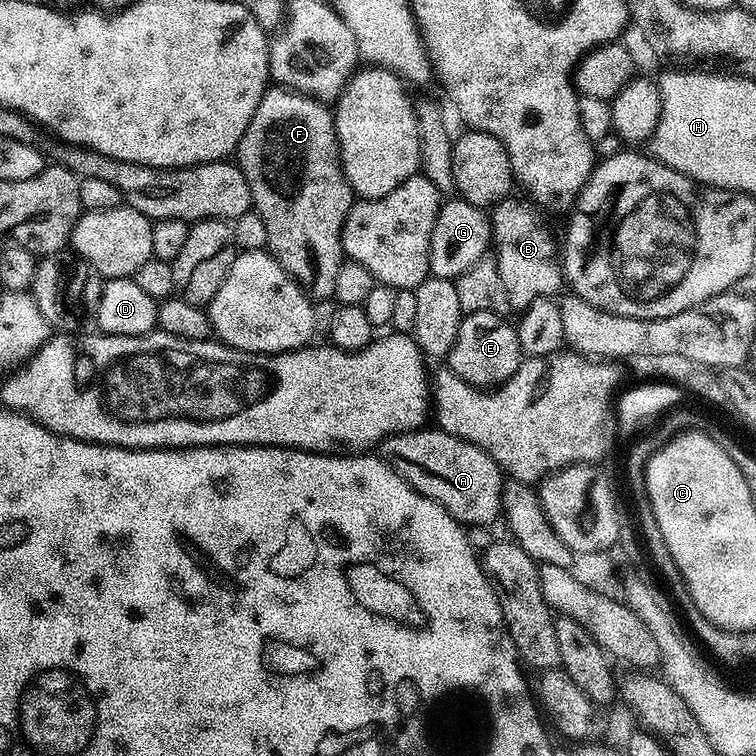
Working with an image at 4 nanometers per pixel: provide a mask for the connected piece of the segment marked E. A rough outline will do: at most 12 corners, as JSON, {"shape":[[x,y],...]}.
{"shape":[[465,315],[447,367],[477,390],[517,379],[520,333]]}

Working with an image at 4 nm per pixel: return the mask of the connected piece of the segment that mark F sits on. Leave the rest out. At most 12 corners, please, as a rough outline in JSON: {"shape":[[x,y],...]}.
{"shape":[[269,87],[238,163],[267,251],[331,301],[354,193],[321,101]]}

